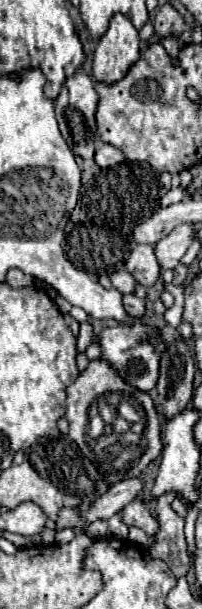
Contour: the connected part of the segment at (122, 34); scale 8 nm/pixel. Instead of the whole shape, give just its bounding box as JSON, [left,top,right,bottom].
[93,16,139,84]

